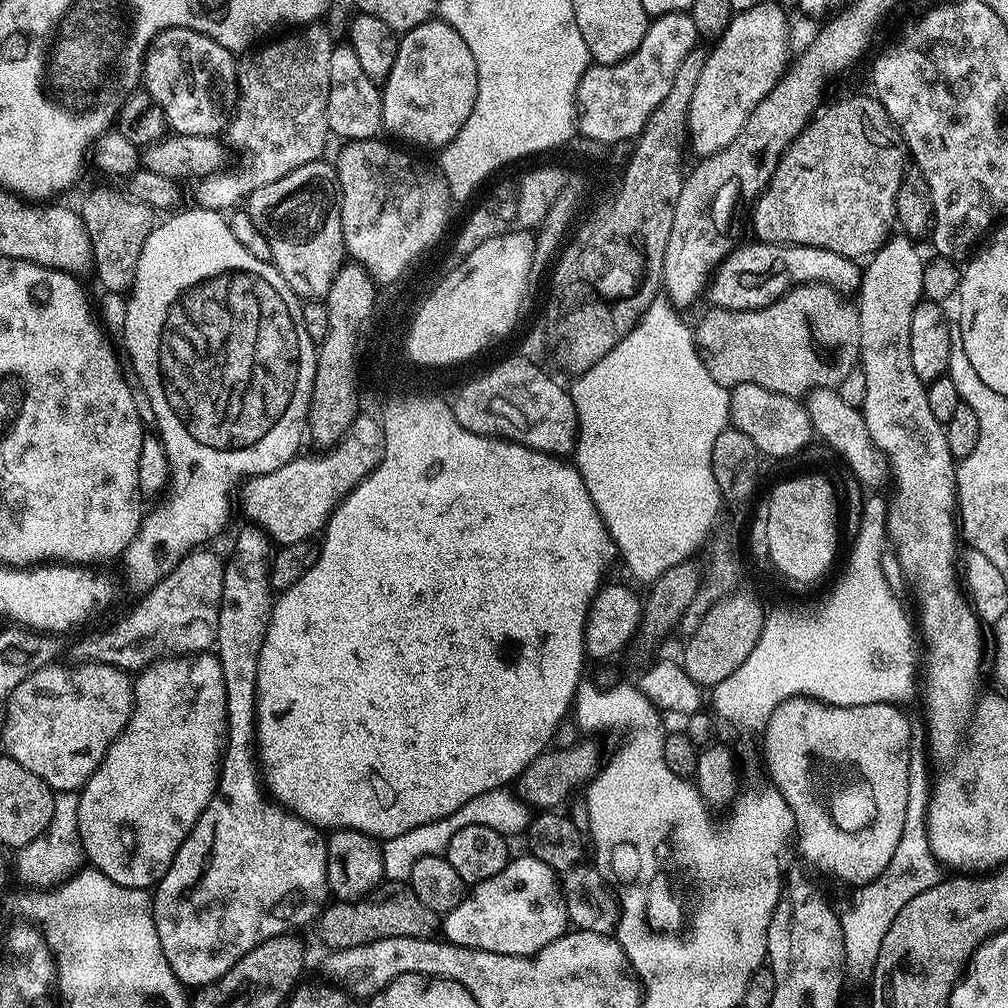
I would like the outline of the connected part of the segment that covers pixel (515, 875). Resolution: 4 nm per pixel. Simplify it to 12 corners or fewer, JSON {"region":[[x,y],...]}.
{"region":[[531,854],[471,885],[443,939],[532,956],[564,935],[558,873]]}

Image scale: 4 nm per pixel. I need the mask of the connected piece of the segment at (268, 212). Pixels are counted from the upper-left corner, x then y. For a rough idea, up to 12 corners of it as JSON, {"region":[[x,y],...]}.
{"region":[[321,158],[251,192],[271,263],[304,300],[346,260]]}

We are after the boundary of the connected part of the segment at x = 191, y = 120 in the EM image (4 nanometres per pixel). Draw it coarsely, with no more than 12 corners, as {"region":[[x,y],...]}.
{"region":[[189,28],[157,32],[142,88],[182,136],[225,125],[238,64]]}

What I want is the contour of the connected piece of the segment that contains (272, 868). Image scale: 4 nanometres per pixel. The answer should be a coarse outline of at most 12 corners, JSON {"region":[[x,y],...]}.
{"region":[[270,541],[224,564],[220,778],[152,897],[192,990],[317,919],[325,833],[256,742]]}

